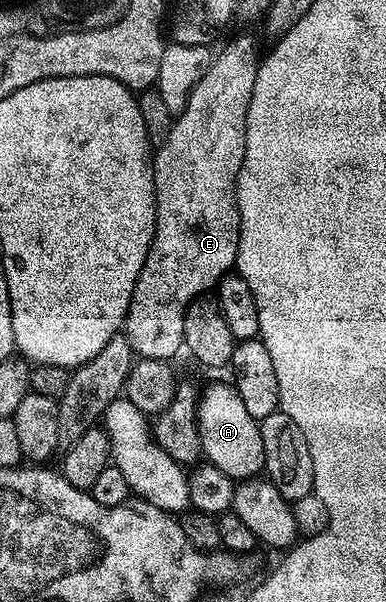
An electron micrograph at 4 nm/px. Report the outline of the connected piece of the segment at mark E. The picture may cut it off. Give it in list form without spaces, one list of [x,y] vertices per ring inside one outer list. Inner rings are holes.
[[[241,34],[238,38],[233,38],[220,51],[216,51],[211,68],[207,68],[207,76],[195,84],[191,96],[187,100],[187,108],[182,114],[176,115],[173,127],[167,142],[155,150],[157,159],[152,159],[151,169],[153,172],[153,197],[155,199],[155,236],[151,240],[151,248],[147,252],[147,260],[139,272],[139,280],[135,284],[135,292],[131,296],[129,311],[125,317],[123,333],[129,339],[131,348],[137,358],[164,358],[173,360],[177,353],[182,353],[185,345],[183,336],[183,320],[185,310],[196,298],[202,297],[206,292],[212,291],[220,282],[224,274],[230,273],[237,264],[237,249],[239,248],[239,236],[241,235],[241,217],[237,207],[237,177],[239,168],[243,164],[243,152],[245,151],[245,141],[247,140],[247,116],[251,113],[251,107],[255,102],[257,92],[257,70],[261,66],[262,51],[257,51],[257,42],[249,34]]]

